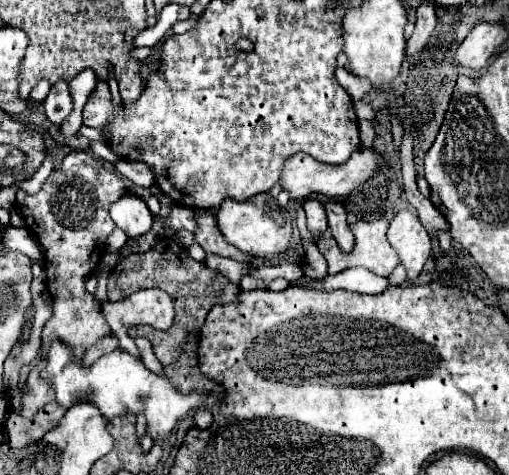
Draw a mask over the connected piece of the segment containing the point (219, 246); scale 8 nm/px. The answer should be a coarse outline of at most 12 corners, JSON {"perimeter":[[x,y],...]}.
{"perimeter":[[195,213],[195,241],[209,253],[251,263],[229,247],[211,213]]}

